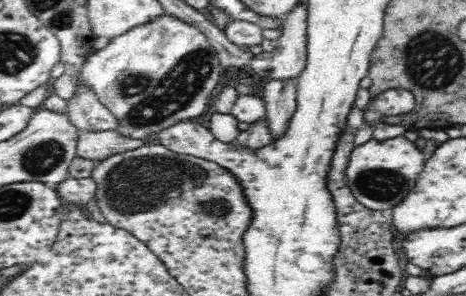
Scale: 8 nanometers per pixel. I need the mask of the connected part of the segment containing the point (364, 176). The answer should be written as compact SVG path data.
M405 136L377 140L371 137L364 145L353 148L345 176L347 186L359 203L373 210L391 210L410 192L424 169L425 157L422 150Z

